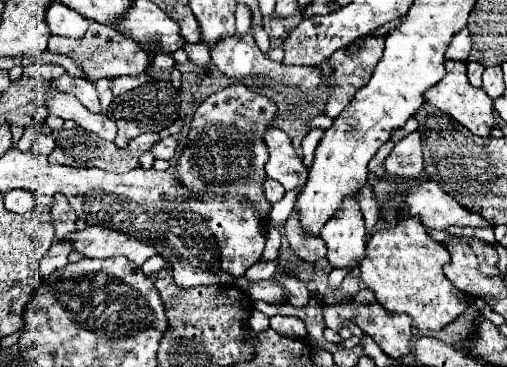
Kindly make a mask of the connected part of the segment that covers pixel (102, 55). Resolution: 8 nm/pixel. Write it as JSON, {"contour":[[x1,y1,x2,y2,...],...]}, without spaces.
{"contour":[[91,23,87,29,87,35,83,39,67,39,59,35,51,35,49,39,49,51,59,55,69,55,73,61,77,61,88,76,88,80,95,83,99,79,108,76,136,75,146,70,149,57,145,51,139,49,137,43,119,35,115,29,103,25,103,23]]}

